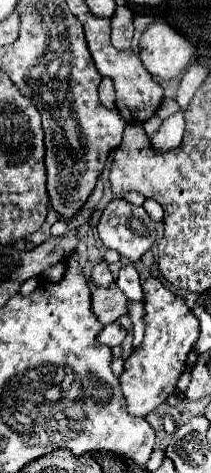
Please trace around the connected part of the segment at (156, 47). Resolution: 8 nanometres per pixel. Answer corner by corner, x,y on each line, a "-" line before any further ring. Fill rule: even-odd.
152,22
140,38
138,54
154,78
170,80
186,68
194,56
194,46
166,22

